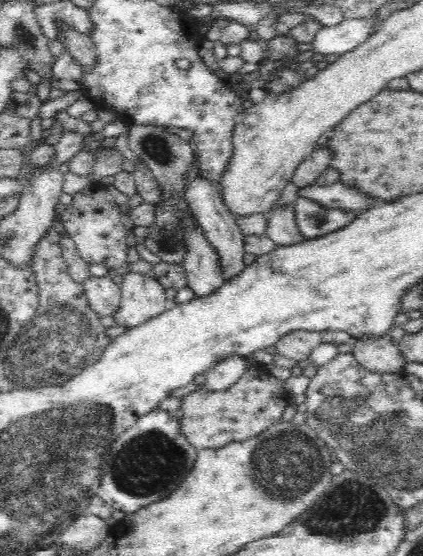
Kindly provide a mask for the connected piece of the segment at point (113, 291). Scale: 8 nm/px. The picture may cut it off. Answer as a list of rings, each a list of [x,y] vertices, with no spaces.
[[[115,275],[101,278],[88,276],[83,281],[85,294],[90,308],[99,316],[112,316],[120,307],[121,286]]]

